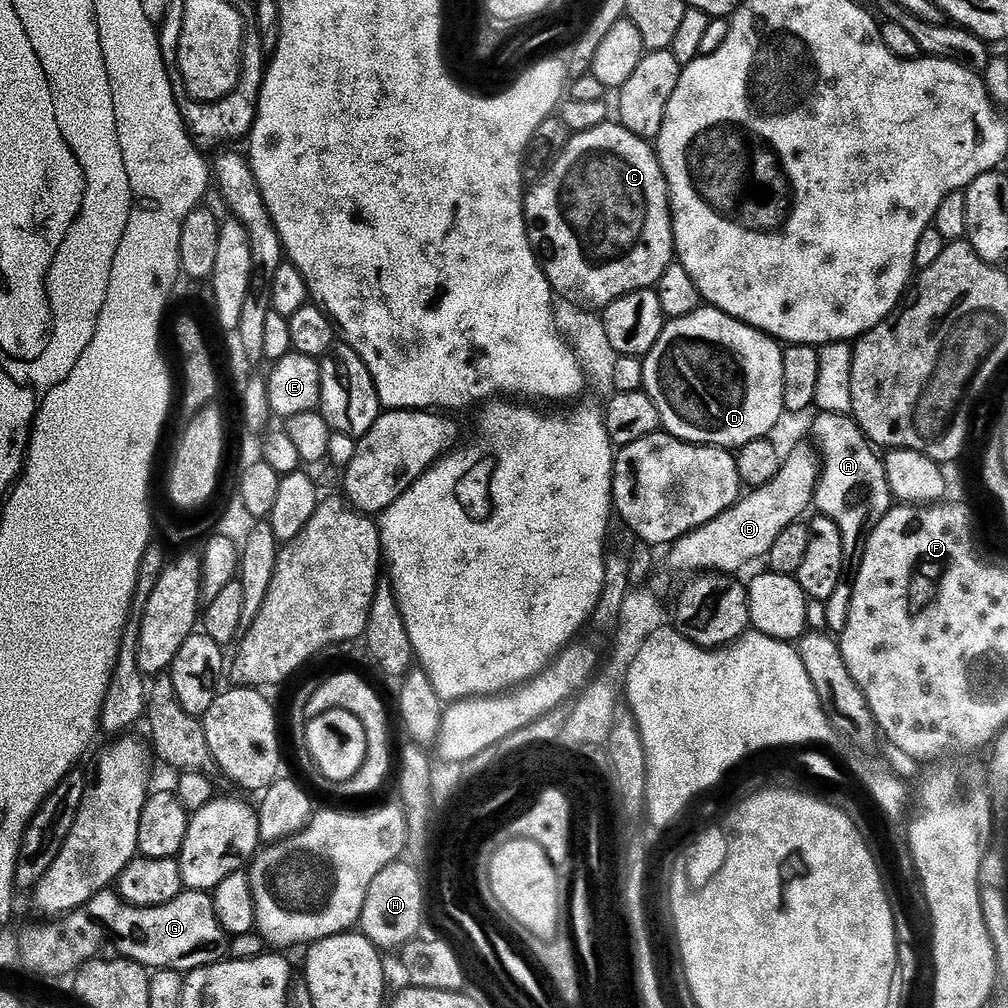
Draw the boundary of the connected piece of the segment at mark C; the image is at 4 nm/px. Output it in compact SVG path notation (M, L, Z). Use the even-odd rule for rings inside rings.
M605 122L597 128L575 133L572 141L566 146L562 158L558 158L558 162L554 162L551 170L543 173L541 180L544 181L533 192L531 189L527 193L524 214L528 221L528 239L532 241L532 247L536 249L539 259L542 261L546 278L552 283L553 293L560 293L581 305L603 310L626 294L637 292L643 288L655 289L656 283L662 278L664 271L674 263L676 239L672 229L672 202L668 199L668 183L660 165L660 158L656 155L655 147L649 141L638 138L619 122Z

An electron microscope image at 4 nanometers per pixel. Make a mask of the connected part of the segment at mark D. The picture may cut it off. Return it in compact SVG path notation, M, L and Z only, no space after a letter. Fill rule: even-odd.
M702 306L686 318L668 320L658 342L643 357L644 386L658 406L663 431L691 444L710 444L713 448L738 450L746 442L763 440L784 411L784 348L765 332L735 320L730 314Z

